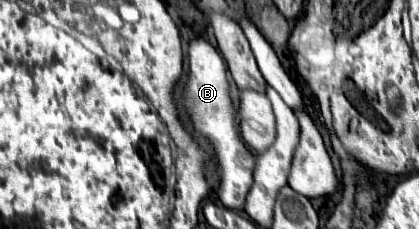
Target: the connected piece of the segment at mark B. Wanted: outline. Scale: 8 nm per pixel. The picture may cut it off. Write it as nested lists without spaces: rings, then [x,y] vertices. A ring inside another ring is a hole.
[[[193,38],[189,44],[189,80],[185,90],[185,108],[191,114],[195,128],[211,140],[217,152],[217,160],[223,172],[223,180],[219,186],[219,200],[229,210],[243,210],[245,198],[253,184],[253,170],[255,170],[255,154],[243,144],[239,130],[237,130],[237,114],[229,96],[229,82],[227,82],[227,68],[219,52],[205,42],[203,38]]]

